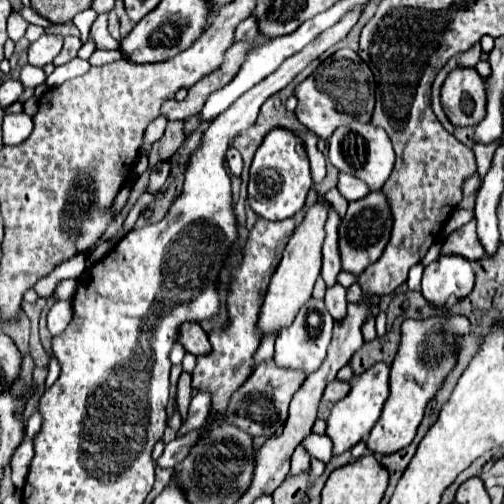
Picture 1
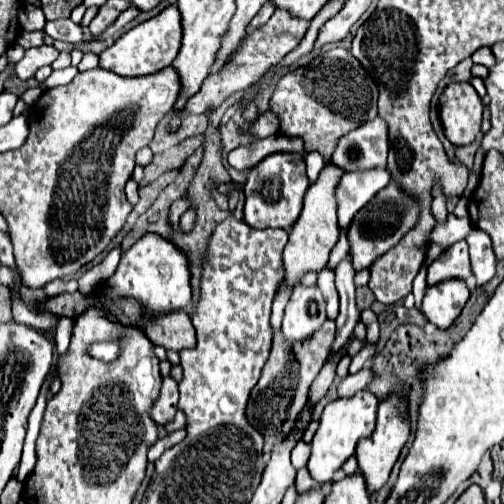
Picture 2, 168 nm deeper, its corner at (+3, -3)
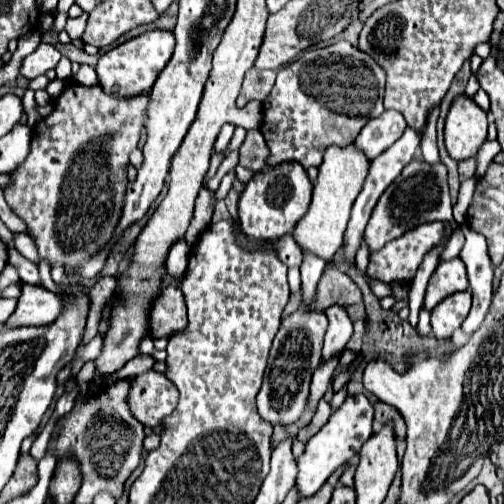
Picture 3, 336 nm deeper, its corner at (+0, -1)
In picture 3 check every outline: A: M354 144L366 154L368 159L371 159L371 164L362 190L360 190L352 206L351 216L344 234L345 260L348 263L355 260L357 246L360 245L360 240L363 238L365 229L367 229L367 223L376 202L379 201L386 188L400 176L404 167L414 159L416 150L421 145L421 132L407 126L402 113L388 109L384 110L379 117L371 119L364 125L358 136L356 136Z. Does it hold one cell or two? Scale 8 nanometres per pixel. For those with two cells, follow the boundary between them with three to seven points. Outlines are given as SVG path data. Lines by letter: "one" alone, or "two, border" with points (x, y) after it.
A: two, border (406, 125), (403, 132), (390, 146), (371, 159)

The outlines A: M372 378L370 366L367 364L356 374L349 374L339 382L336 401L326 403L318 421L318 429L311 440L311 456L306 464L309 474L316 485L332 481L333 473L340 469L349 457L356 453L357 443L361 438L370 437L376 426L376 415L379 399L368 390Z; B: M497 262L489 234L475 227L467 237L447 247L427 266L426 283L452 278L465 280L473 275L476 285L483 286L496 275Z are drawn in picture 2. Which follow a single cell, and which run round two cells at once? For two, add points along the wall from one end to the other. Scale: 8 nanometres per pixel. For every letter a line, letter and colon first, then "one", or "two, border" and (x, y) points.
A: two, border (367, 388), (362, 388), (349, 397), (339, 398)
B: two, border (464, 238), (468, 245), (472, 274)

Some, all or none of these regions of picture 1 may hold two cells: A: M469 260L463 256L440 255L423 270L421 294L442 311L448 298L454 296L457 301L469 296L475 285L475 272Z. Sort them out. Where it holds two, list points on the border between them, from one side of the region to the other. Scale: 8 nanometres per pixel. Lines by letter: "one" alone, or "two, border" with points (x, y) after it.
A: one

